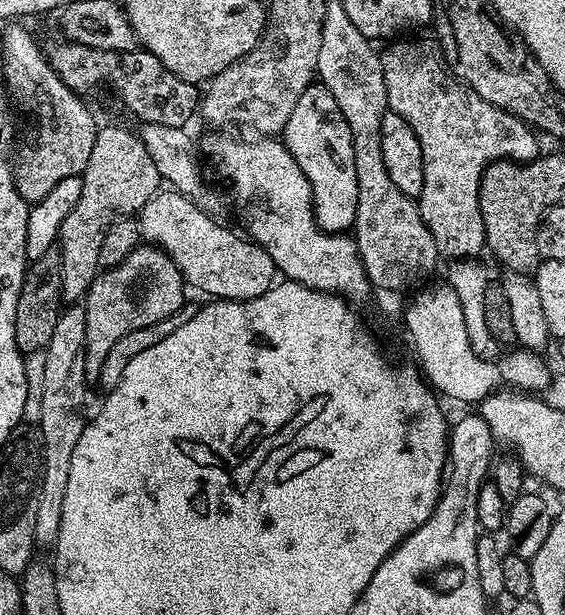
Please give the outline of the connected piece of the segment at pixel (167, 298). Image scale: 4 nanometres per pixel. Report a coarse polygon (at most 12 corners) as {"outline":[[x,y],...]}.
{"outline":[[142,243],[83,297],[85,379],[115,342],[186,303],[177,263]]}

